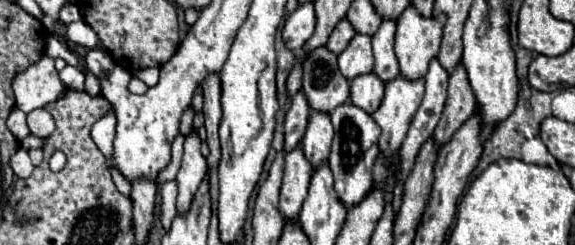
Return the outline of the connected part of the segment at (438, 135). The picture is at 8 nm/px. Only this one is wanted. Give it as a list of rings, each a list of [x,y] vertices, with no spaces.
[[[459,64],[449,78],[445,110],[431,136],[435,140],[435,146],[441,148],[443,144],[447,144],[451,136],[475,114],[475,110],[477,110],[477,102],[467,82],[467,72],[463,70],[463,64]]]

